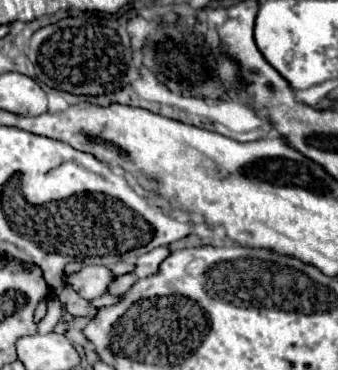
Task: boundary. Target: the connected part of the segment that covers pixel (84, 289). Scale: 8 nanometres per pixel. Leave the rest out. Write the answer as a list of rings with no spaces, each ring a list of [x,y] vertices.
[[[85,266],[81,272],[65,278],[81,298],[95,300],[107,294],[109,282],[115,278],[115,274],[107,266]]]

